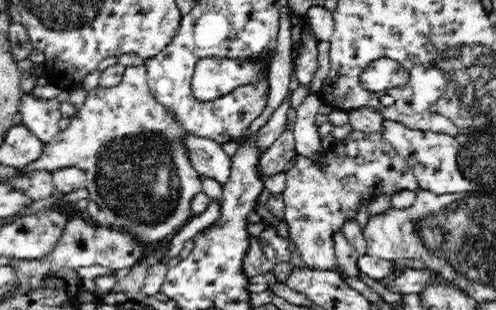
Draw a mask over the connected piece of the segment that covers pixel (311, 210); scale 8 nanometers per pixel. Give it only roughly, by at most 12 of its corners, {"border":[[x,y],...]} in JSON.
{"border":[[382,133],[300,154],[282,193],[288,240],[336,268],[335,234],[377,194],[420,192]]}

